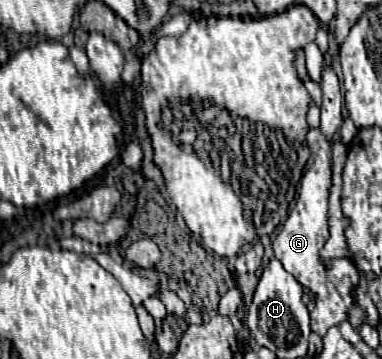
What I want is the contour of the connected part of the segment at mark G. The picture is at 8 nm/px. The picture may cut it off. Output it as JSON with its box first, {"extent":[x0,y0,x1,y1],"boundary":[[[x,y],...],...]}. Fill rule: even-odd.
{"extent":[273,129,357,337],"boundary":[[[309,129],[307,145],[315,153],[313,167],[305,171],[301,179],[301,191],[297,195],[295,207],[289,213],[289,219],[273,239],[273,253],[281,261],[287,273],[291,273],[303,287],[315,295],[315,307],[311,311],[311,331],[319,337],[331,327],[339,327],[343,321],[349,321],[349,309],[355,301],[353,291],[357,287],[357,269],[349,259],[329,259],[325,265],[319,251],[329,239],[329,189],[331,189],[331,141],[317,129]]]}

